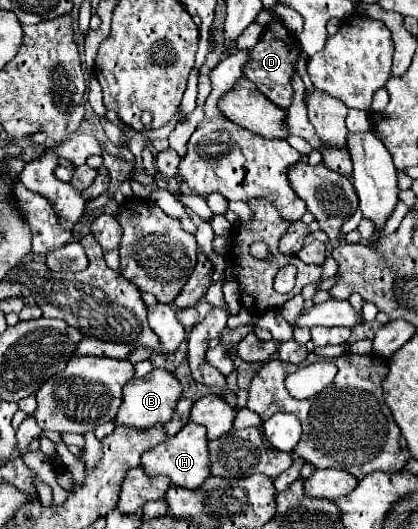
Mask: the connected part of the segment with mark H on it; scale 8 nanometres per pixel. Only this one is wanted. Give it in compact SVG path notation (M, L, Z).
M187 423L175 437L165 439L155 449L149 449L141 455L141 467L147 477L165 475L171 479L173 485L185 487L185 489L199 489L203 481L209 477L209 465L207 465L207 437L205 429L195 423Z

